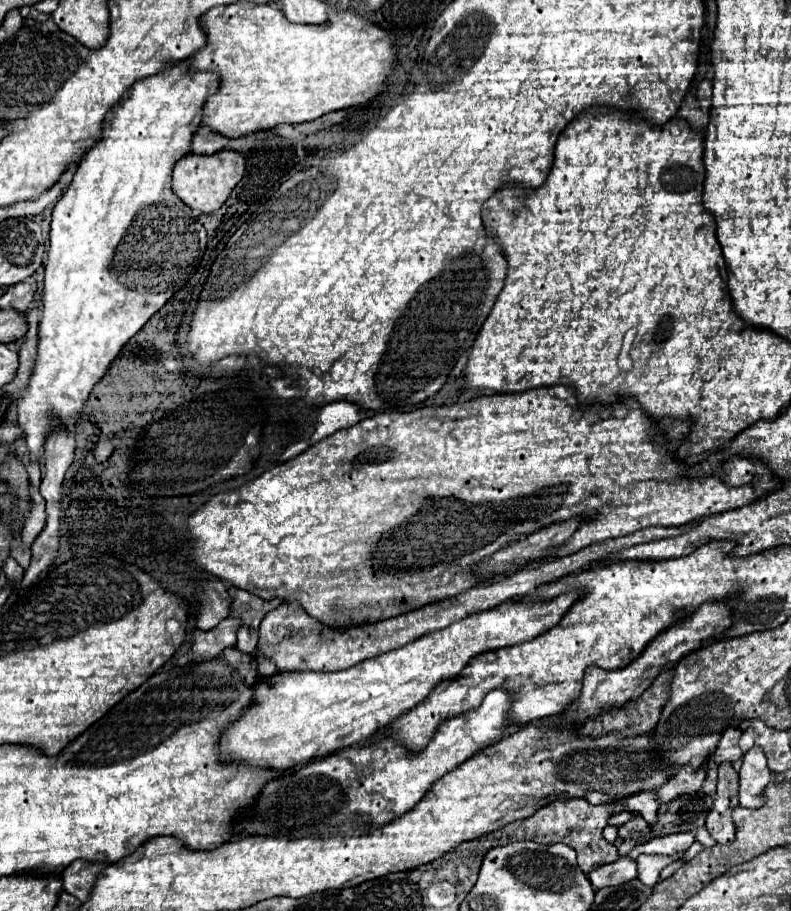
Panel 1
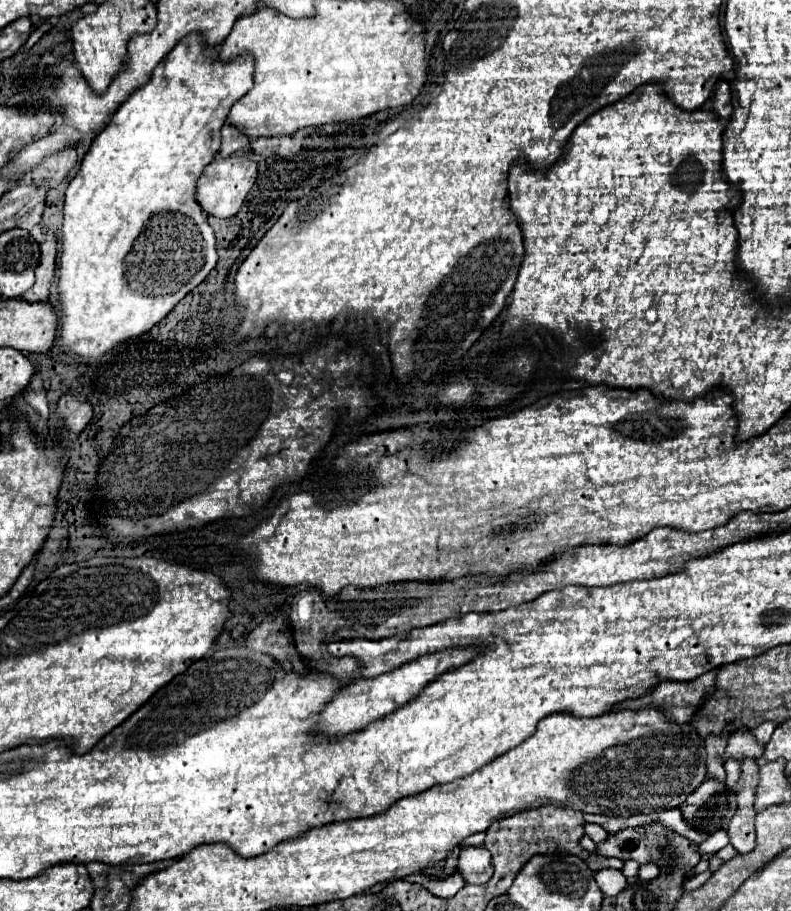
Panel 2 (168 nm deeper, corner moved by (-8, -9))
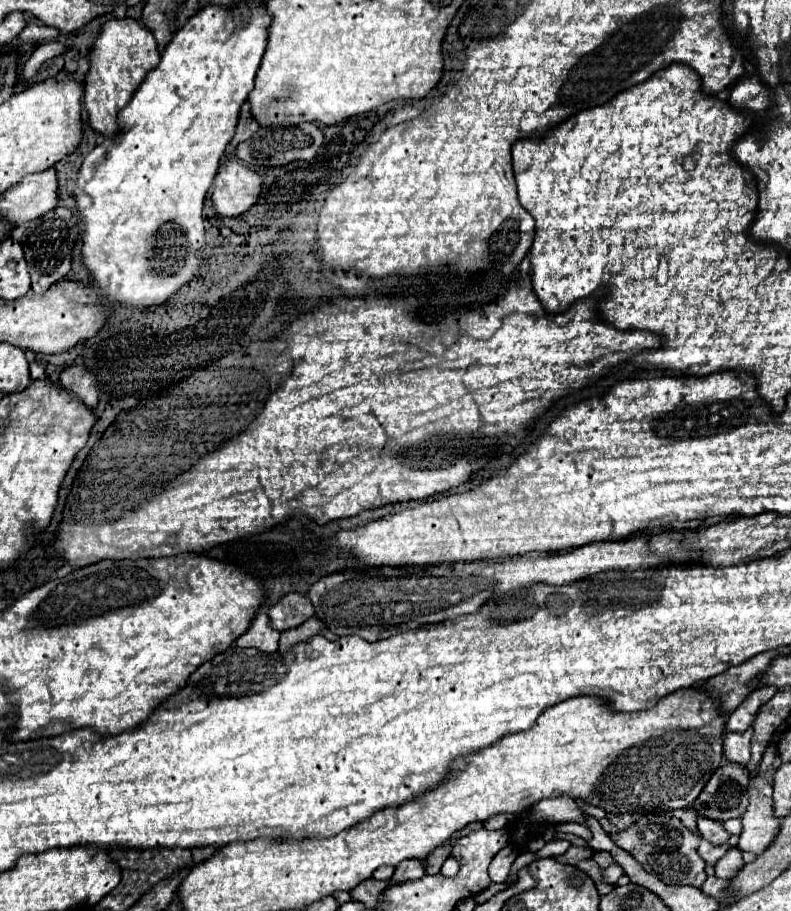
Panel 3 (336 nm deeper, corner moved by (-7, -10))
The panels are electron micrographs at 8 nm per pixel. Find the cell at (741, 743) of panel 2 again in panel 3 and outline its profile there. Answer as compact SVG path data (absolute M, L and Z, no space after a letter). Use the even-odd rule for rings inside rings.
M753 730L745 732L727 732L725 734L725 756L729 762L737 764L747 764L749 762L749 740L751 740Z

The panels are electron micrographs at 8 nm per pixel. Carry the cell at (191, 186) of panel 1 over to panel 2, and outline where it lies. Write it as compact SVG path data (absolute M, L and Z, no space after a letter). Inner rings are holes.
M230 155L226 159L216 157L210 165L204 167L202 175L196 181L196 201L208 215L214 215L220 219L232 217L242 207L248 191L256 181L256 175L258 175L256 163L246 157L240 157L240 155Z

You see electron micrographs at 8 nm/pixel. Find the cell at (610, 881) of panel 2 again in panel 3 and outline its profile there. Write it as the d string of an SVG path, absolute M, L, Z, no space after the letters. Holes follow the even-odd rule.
M593 858L577 862L577 868L579 868L579 870L583 870L583 872L585 872L591 880L595 880L595 882L601 882L601 880L603 880L603 876L601 876L601 868L597 866L597 862L595 862Z

